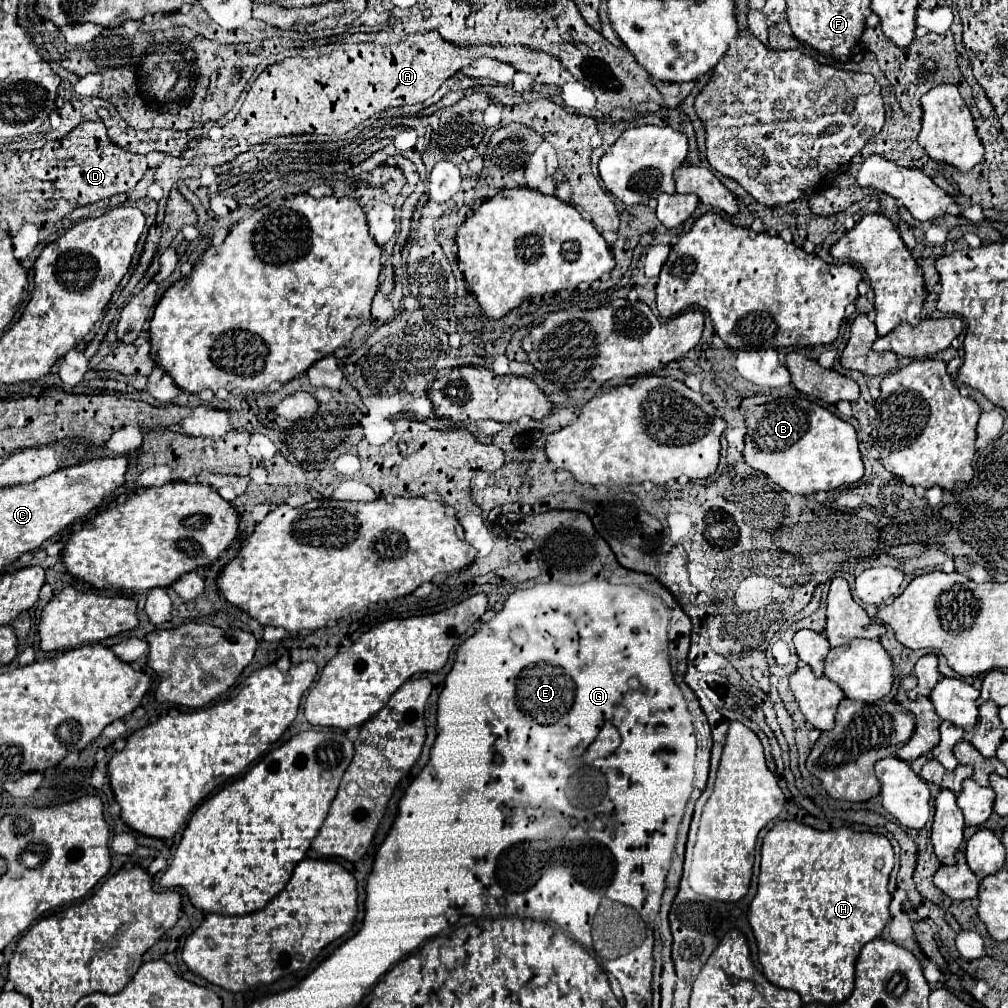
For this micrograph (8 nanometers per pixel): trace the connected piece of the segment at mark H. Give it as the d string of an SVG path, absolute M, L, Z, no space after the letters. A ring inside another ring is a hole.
M777 821L773 829L763 837L761 845L761 875L759 875L759 891L755 899L749 905L749 925L753 927L757 945L759 945L759 961L763 965L763 975L777 987L793 989L801 995L803 1003L823 1003L823 1005L835 1005L843 1003L851 991L853 991L853 981L855 981L855 961L859 957L859 951L865 943L873 941L875 937L881 935L883 927L891 919L889 913L889 903L891 895L887 891L887 881L889 873L893 869L893 847L885 835L877 833L857 833L847 827L841 829L831 829L831 831L817 831L809 825L797 823L797 821Z

